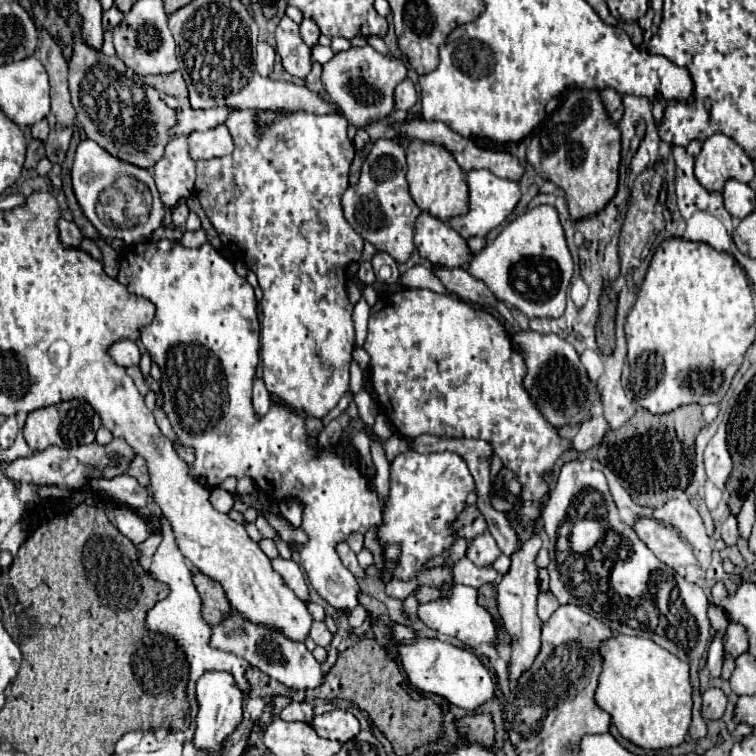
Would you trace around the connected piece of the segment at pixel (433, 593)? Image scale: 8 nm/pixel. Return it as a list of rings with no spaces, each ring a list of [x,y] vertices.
[[[421,586],[415,594],[415,597],[419,602],[419,604],[424,604],[426,602],[435,600],[439,596],[440,596],[440,591],[437,590],[436,588],[429,586]]]

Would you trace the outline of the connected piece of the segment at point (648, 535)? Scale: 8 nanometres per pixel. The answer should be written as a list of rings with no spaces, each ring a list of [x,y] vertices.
[[[638,516],[634,530],[638,538],[680,576],[686,576],[688,566],[698,562],[688,540],[684,540],[684,536],[674,526],[666,526],[650,516]]]

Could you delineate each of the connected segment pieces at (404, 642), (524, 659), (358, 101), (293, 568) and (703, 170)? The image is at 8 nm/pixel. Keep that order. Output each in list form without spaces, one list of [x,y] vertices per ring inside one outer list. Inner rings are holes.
[[[392,624],[392,632],[394,632],[394,640],[400,644],[402,666],[412,686],[420,688],[422,692],[438,694],[446,698],[450,704],[464,708],[466,712],[476,712],[484,702],[494,698],[494,680],[490,672],[466,648],[458,648],[440,640],[418,638],[410,628],[400,624]]]
[[[530,534],[530,538],[524,540],[520,544],[520,548],[516,548],[516,552],[510,556],[510,560],[512,560],[510,570],[502,576],[502,582],[498,584],[498,610],[500,610],[506,632],[512,636],[510,680],[514,680],[514,682],[532,666],[532,660],[536,660],[536,656],[540,652],[542,620],[536,614],[536,596],[540,592],[536,556],[538,556],[540,548],[542,548],[542,538],[536,534]]]
[[[352,46],[346,52],[338,52],[330,62],[322,66],[322,82],[326,92],[330,94],[330,100],[340,108],[348,122],[358,128],[384,120],[392,114],[394,88],[406,78],[406,74],[406,64],[400,58],[384,56],[372,46]]]
[[[274,558],[272,560],[272,568],[284,578],[284,582],[294,590],[294,594],[300,600],[308,600],[308,586],[304,580],[302,570],[298,568],[298,564],[294,560],[282,560],[282,558]]]
[[[714,134],[704,140],[702,152],[696,156],[696,178],[706,190],[720,192],[730,178],[750,184],[754,164],[730,136]]]

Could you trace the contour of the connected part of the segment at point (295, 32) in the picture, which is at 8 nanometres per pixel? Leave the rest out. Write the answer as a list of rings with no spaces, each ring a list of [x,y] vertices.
[[[284,16],[276,28],[276,52],[282,58],[282,66],[288,74],[306,78],[312,68],[310,48],[304,44],[298,24]]]

